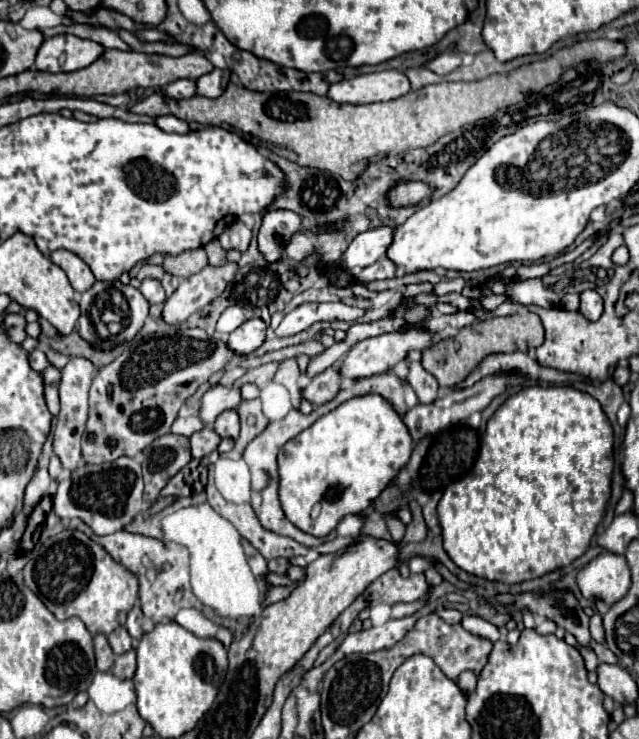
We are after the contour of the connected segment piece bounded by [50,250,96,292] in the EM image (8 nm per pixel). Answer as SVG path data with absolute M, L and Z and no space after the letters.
M56 250L50 256L50 260L66 272L66 276L68 276L68 280L70 280L70 284L76 292L84 292L96 282L96 278L94 278L92 270L88 268L88 264L84 260L80 260L76 254L68 252L68 250Z

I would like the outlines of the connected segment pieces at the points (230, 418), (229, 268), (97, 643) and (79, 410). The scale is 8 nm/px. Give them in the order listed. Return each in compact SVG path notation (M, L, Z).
M226 410L226 412L222 412L222 414L214 420L212 430L214 430L220 438L232 438L232 440L236 440L238 434L240 434L240 422L238 422L236 410Z
M228 262L222 268L206 266L198 274L182 280L178 290L166 298L162 320L170 326L184 324L192 314L204 310L226 290L228 282L236 276L236 270L236 262Z
M104 634L94 636L94 652L96 652L96 668L100 672L110 670L112 664L114 664L114 652L112 652L112 648L110 648Z
M70 358L68 364L62 370L62 382L60 382L60 414L58 414L58 424L54 430L54 454L60 458L64 468L74 470L78 462L82 460L82 450L80 450L80 438L86 426L86 416L88 416L88 390L94 378L94 366L86 358Z

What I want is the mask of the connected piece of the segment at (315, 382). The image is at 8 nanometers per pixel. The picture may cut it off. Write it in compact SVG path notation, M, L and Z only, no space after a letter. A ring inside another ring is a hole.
M336 366L326 368L322 374L314 376L312 382L302 390L302 396L310 404L324 404L330 402L340 392L340 370Z

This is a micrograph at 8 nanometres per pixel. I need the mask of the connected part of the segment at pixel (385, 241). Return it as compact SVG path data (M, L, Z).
M388 226L358 234L348 246L348 250L342 254L340 268L352 274L354 270L362 270L374 264L378 258L386 256L386 248L390 246L390 242L392 242L392 228Z

